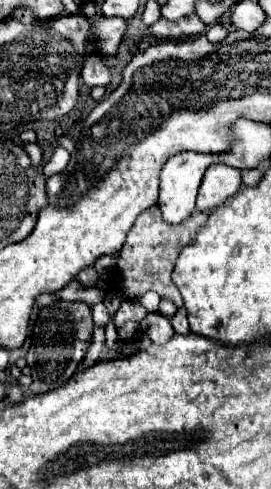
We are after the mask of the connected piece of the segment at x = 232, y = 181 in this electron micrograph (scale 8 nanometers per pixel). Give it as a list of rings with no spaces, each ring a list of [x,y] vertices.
[[[210,165],[198,191],[196,211],[202,211],[202,213],[212,211],[228,197],[232,197],[240,187],[242,187],[242,181],[240,181],[238,169],[232,169],[228,165]]]

